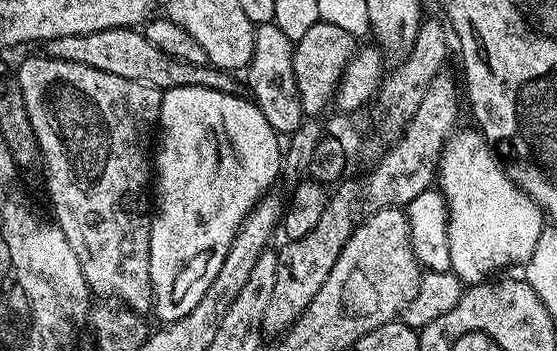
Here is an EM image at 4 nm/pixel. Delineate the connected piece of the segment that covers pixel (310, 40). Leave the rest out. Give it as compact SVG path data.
M320 21L315 28L308 30L293 47L293 67L295 84L299 88L301 113L305 116L321 116L334 101L334 94L340 84L340 78L352 60L355 51L355 39L352 34L335 28L335 24Z

